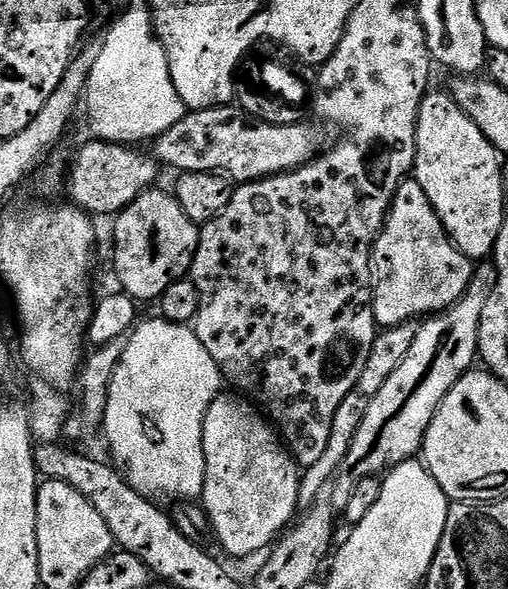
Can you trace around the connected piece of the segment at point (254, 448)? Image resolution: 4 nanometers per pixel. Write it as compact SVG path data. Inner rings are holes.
M231 395L216 396L204 415L206 474L202 507L208 513L214 540L216 536L217 542L232 556L252 556L264 547L267 549L293 523L297 515L296 508L300 504L302 472L273 425L266 419L265 413L243 395Z

